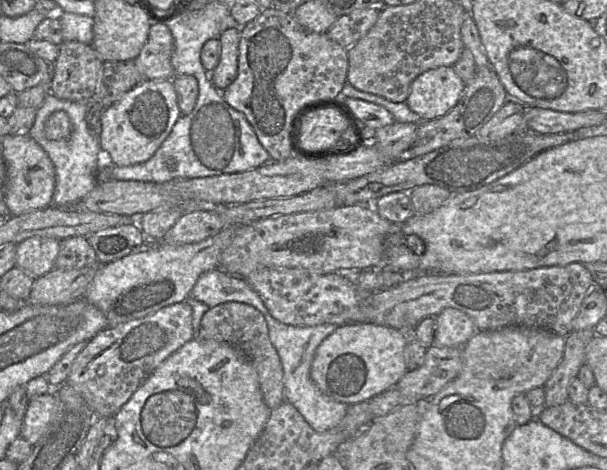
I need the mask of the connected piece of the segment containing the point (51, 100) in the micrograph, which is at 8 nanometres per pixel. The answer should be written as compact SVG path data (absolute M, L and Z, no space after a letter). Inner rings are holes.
M48 93L41 107L37 110L34 124L28 134L45 150L54 165L56 182L51 203L54 207L71 208L97 185L96 175L103 158L103 152L97 135L88 128L86 123L88 104L89 102L59 99L52 93ZM55 111L64 111L70 118L72 132L68 139L53 141L48 140L45 136L44 123L49 115Z

